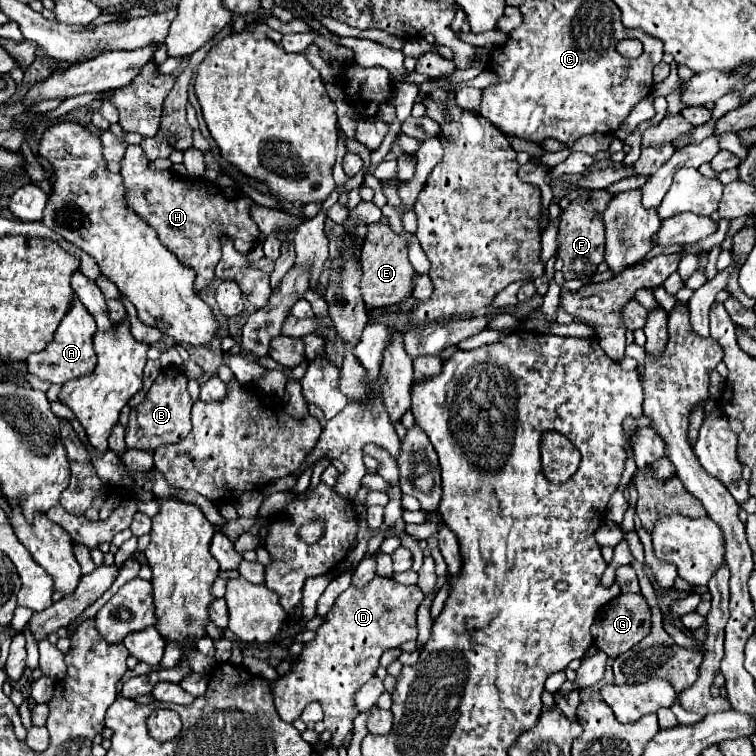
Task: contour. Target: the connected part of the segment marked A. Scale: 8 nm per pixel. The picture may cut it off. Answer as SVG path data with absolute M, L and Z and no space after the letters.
M74 297L72 307L68 309L64 319L60 321L52 343L48 343L48 347L44 351L32 353L26 359L28 371L32 375L36 375L38 379L58 383L58 385L62 385L62 383L66 383L70 379L76 379L76 377L92 373L94 365L96 365L96 353L92 349L92 335L94 333L96 333L96 321L88 313L88 309L78 301L78 297Z

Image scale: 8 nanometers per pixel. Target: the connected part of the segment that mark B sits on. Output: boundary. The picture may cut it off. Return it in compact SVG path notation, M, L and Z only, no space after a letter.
M166 367L156 377L146 399L130 411L130 421L126 425L126 445L130 449L156 451L168 443L180 443L190 433L190 407L192 399L188 395L188 379L180 367Z

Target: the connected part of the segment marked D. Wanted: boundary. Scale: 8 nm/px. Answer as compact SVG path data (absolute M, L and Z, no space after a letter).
M374 577L364 587L350 585L344 593L340 593L334 607L326 615L324 623L316 629L316 637L312 641L304 643L304 651L300 653L298 661L292 663L290 673L272 681L274 707L276 707L278 715L282 717L282 721L292 723L296 719L296 713L302 713L302 709L308 703L318 701L324 709L324 725L332 733L332 747L334 749L348 747L352 741L352 735L354 735L352 723L358 715L358 709L354 703L354 693L368 679L372 679L376 675L376 669L380 665L380 657L386 649L396 649L404 641L418 637L416 613L418 613L418 607L422 601L424 601L424 593L418 585L400 585L394 579L386 579L386 577Z

